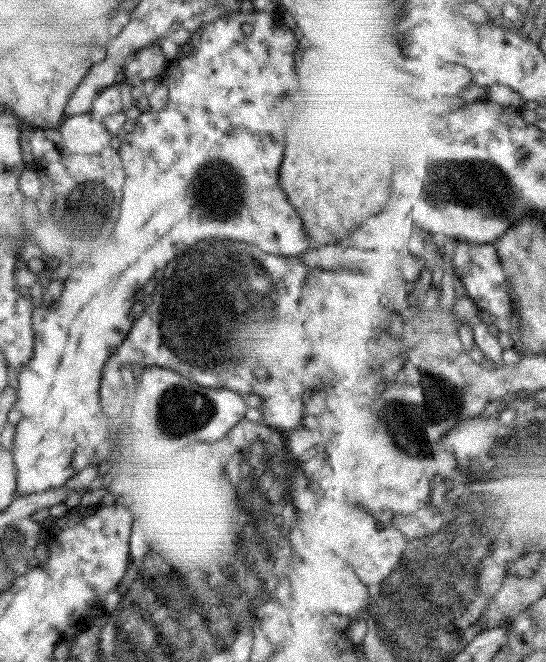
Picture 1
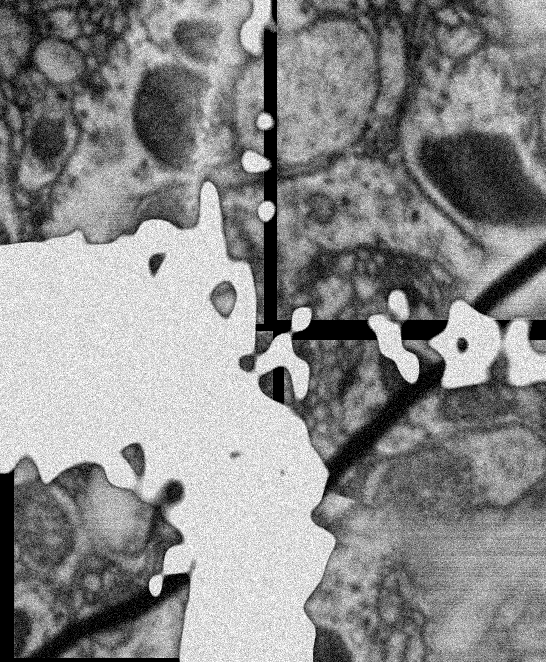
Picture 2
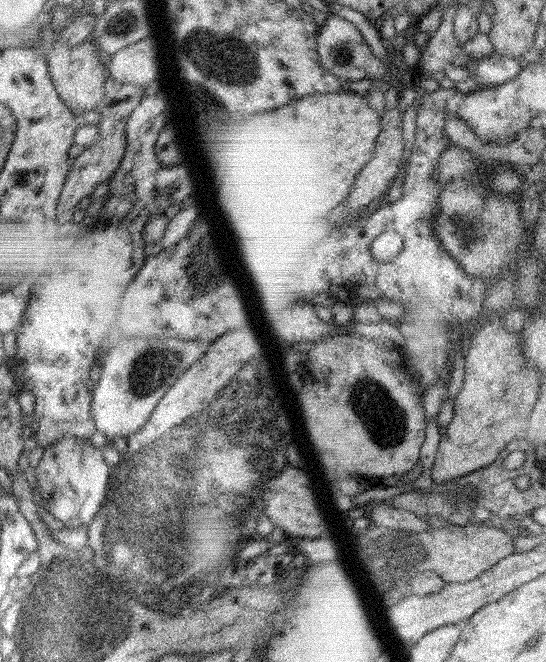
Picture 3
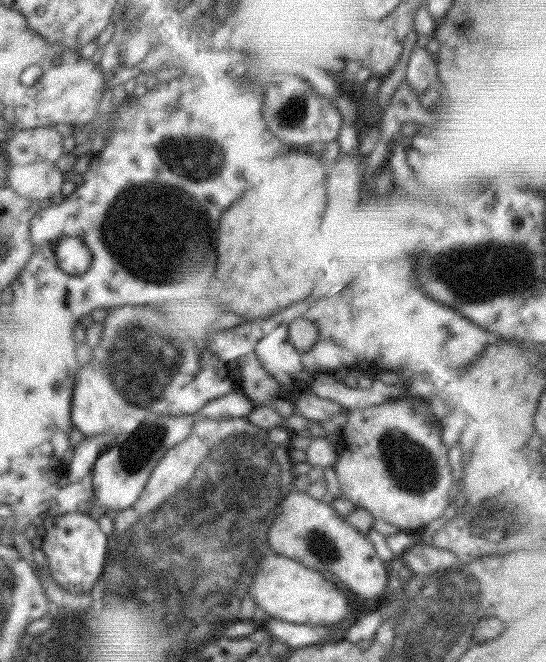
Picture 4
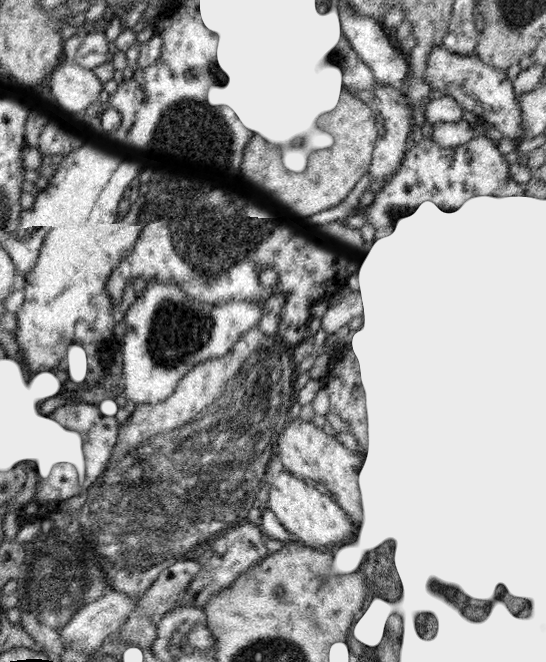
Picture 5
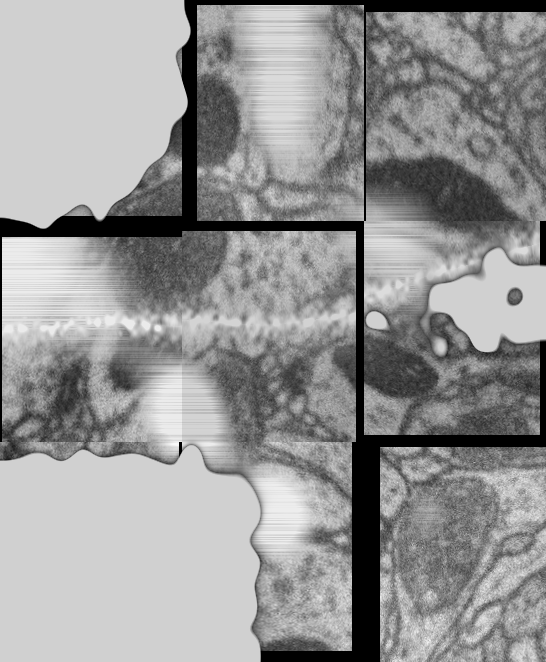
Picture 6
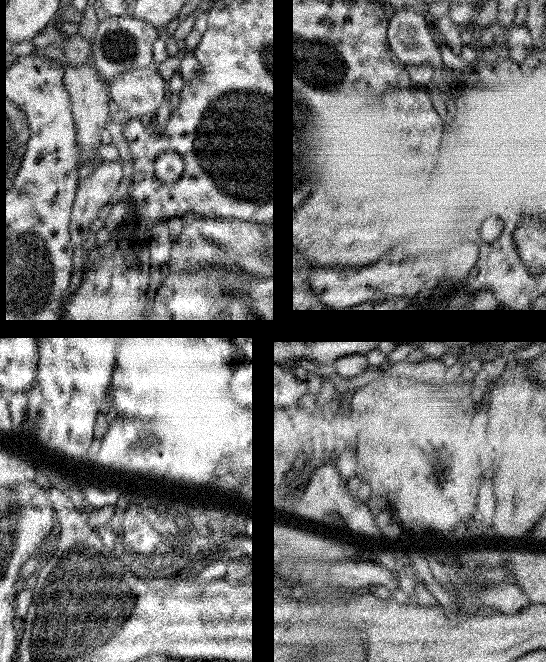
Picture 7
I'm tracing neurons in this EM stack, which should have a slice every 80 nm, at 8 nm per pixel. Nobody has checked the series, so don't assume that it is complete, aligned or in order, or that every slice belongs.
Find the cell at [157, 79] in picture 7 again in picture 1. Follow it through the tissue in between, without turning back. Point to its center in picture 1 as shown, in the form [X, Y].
[85, 134]

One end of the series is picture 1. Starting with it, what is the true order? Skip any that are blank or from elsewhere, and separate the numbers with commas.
1, 6, 5, 2, 4, 3, 7

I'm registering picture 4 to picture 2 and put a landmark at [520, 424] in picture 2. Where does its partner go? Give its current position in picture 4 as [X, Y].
[535, 546]

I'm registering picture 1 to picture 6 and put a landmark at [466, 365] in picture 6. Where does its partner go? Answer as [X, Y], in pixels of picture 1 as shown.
[500, 378]

